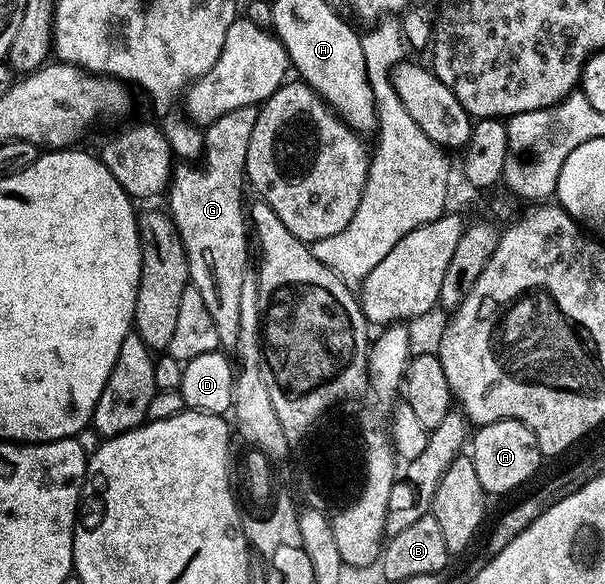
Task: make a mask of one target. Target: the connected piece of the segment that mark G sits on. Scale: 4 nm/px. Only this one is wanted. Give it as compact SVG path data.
M257 105L242 106L222 114L213 124L203 129L204 151L199 162L180 162L173 167L172 180L166 193L166 211L171 216L176 232L182 238L188 263L188 279L191 287L202 294L206 310L214 318L218 329L220 348L235 349L238 342L238 318L242 307L242 278L250 271L248 248L250 252L250 228L246 223L246 200L240 187L246 184L246 150L250 150L250 134L254 134L254 122L258 122L260 108Z

